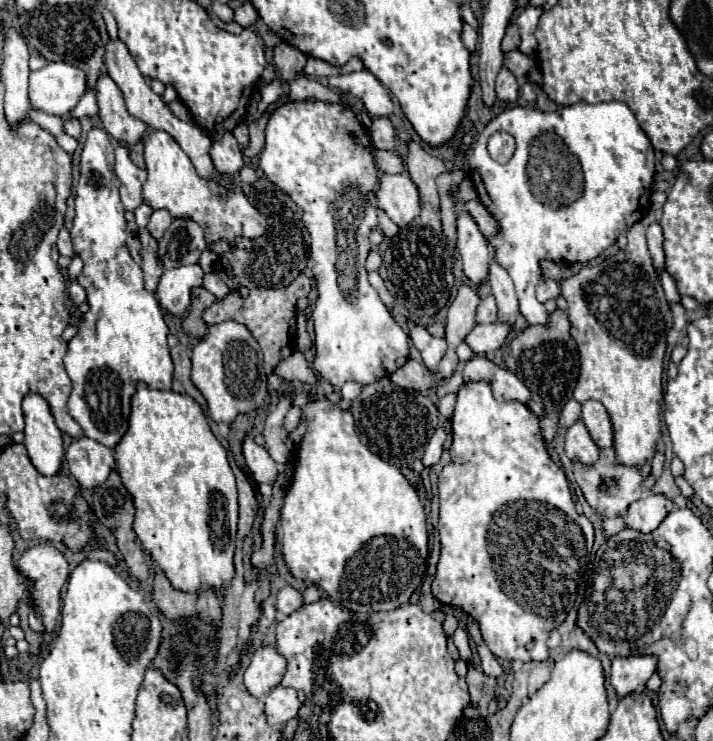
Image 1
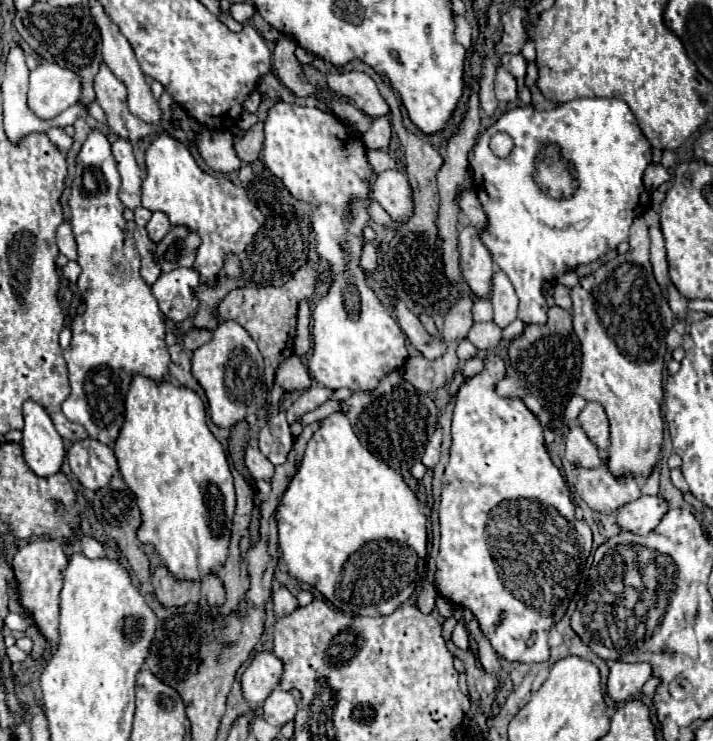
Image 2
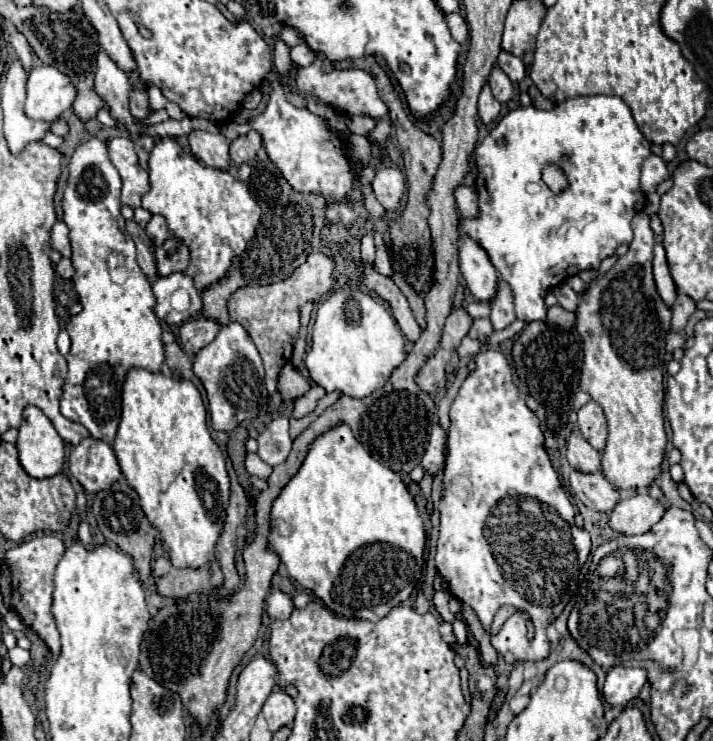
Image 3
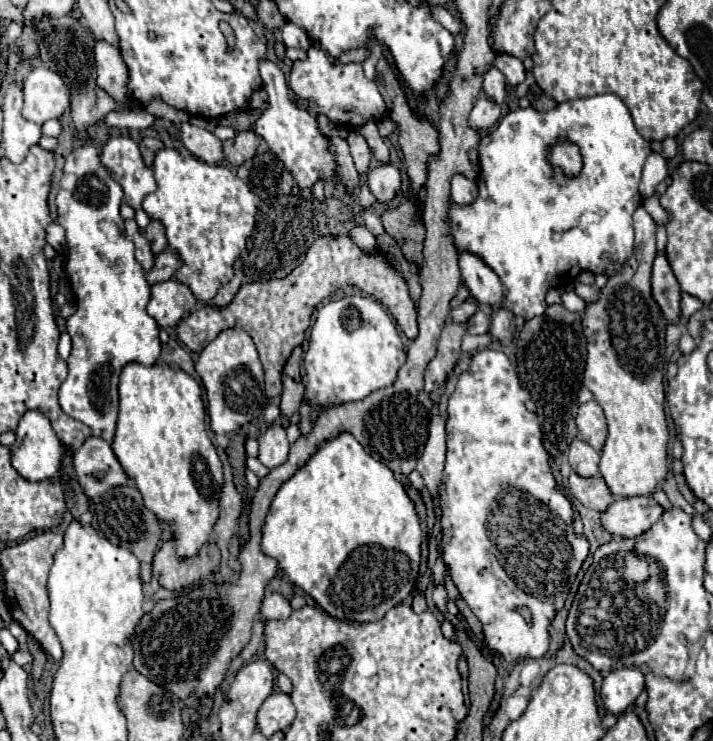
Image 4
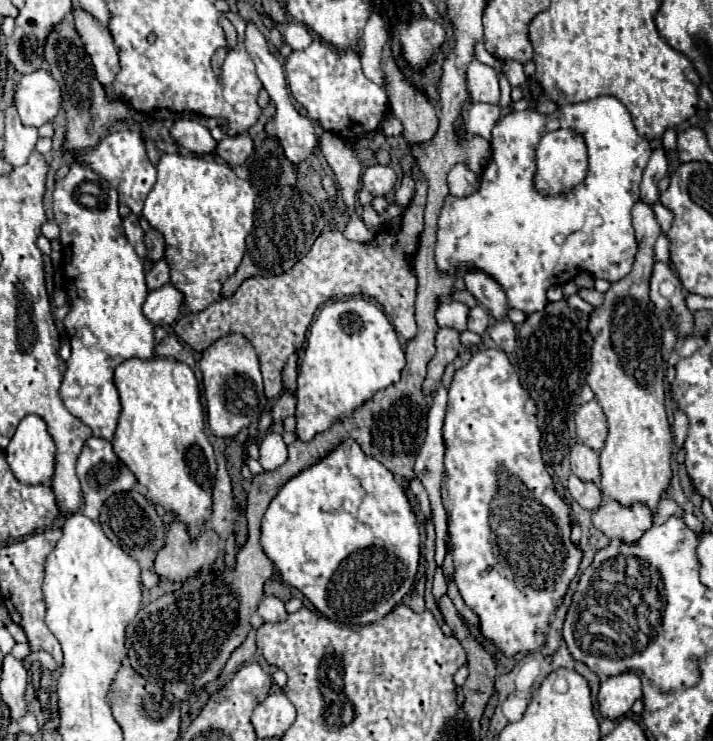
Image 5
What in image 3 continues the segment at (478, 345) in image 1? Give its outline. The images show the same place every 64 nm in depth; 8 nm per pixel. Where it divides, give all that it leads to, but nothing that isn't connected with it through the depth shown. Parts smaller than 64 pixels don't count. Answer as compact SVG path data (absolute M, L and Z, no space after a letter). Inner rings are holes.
M476 318L474 324L472 324L472 328L470 328L470 332L468 332L468 336L476 338L480 342L486 342L492 332L494 332L494 328L492 328L492 324L490 324L488 318Z

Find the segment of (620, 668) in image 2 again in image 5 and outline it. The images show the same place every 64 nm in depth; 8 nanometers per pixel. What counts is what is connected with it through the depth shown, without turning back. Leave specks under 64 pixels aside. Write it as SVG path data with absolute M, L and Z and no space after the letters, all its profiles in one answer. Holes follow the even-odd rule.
M634 672L612 676L600 682L598 708L602 718L618 720L630 712L632 704L642 696L640 678Z

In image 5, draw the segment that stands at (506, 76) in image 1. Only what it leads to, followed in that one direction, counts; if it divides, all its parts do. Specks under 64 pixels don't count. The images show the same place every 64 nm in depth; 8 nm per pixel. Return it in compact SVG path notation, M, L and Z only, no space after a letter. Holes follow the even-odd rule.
M472 60L472 64L466 70L466 88L468 88L468 100L470 104L486 102L486 104L498 104L500 88L498 88L498 76L490 66L480 64L478 60Z

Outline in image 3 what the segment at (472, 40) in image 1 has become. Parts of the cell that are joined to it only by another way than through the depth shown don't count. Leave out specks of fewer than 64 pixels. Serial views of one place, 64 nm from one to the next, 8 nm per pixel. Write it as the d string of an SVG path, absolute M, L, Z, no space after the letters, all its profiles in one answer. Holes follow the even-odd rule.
M452 12L452 14L444 14L446 18L446 24L448 24L448 30L452 34L452 38L460 44L466 44L468 40L468 26L464 22L464 18L458 14L458 12Z

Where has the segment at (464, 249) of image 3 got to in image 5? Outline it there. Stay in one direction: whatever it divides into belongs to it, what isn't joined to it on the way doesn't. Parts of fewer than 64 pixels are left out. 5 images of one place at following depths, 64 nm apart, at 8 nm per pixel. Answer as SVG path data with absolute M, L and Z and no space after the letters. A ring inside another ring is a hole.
M466 272L464 276L468 292L478 300L480 306L484 306L496 320L504 318L508 312L508 300L504 290L486 274L482 272Z

